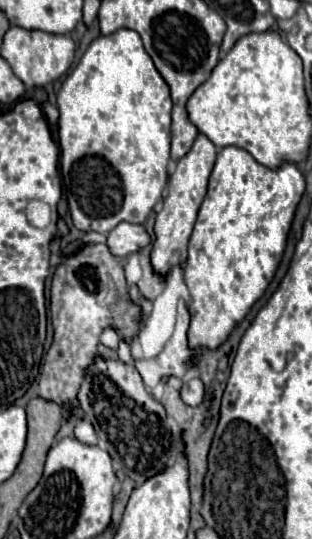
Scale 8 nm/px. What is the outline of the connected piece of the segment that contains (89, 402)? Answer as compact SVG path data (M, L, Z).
M97 357L79 389L79 403L85 411L85 419L97 431L99 447L105 449L119 469L135 483L143 483L149 475L167 467L169 461L173 463L175 451L169 447L171 431L163 425L167 417L165 409L157 399L147 395L141 375L133 365Z

